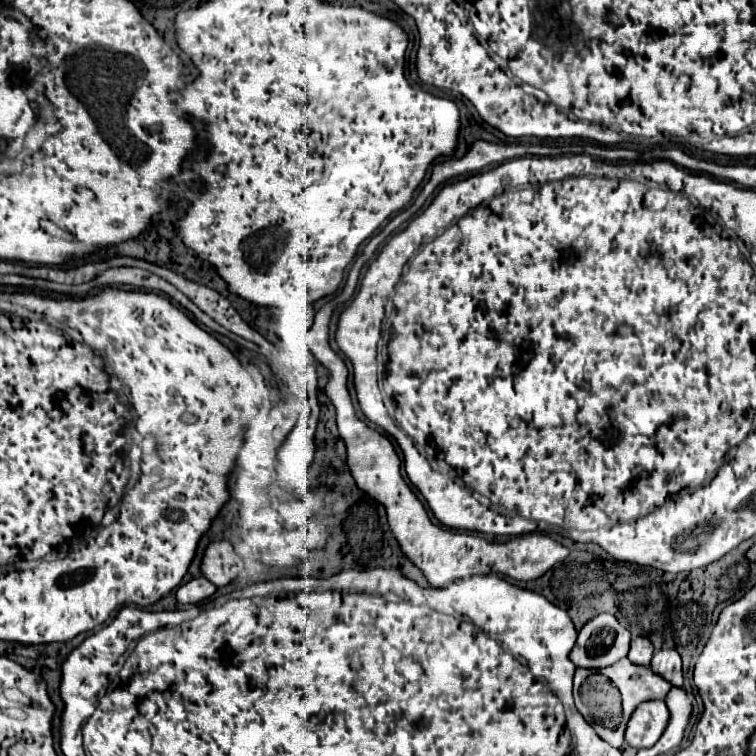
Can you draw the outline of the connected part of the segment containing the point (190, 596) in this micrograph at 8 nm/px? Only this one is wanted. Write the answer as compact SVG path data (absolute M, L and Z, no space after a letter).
M194 578L176 590L176 600L180 604L196 604L212 596L214 592L216 592L216 586L212 582L208 582L206 578Z

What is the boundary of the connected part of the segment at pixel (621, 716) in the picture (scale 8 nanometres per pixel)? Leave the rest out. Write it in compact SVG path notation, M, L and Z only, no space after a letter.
M622 658L602 670L576 668L574 674L574 702L578 712L586 720L592 718L592 726L596 728L596 732L616 748L620 748L622 744L622 734L634 708L650 698L666 698L668 690L670 684L664 678L658 678L658 674L650 670L650 666L638 666L628 658Z

